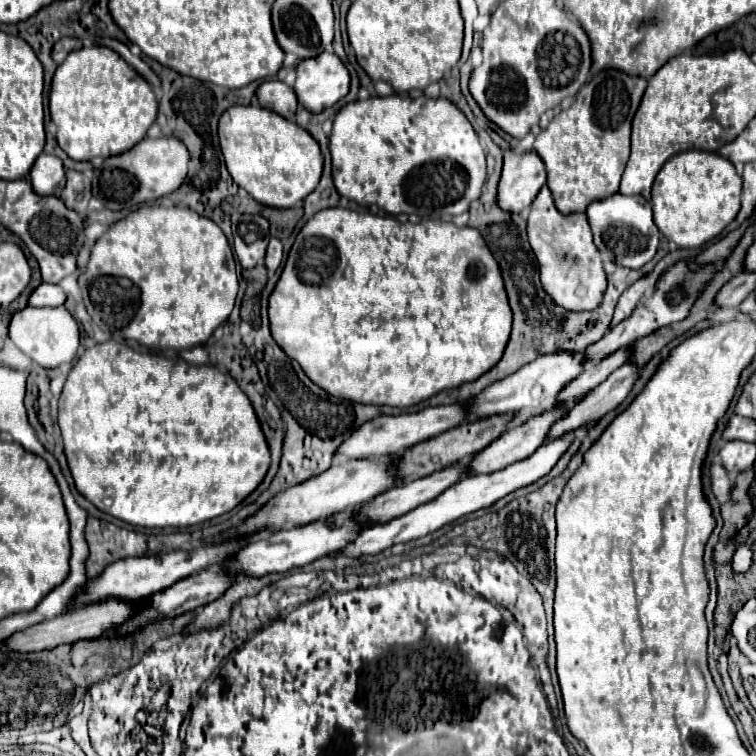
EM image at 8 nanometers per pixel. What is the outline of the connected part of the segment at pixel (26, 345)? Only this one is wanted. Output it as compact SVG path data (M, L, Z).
M25 307L17 311L11 317L9 325L9 337L15 343L17 349L21 349L25 355L35 359L41 367L59 367L61 363L73 363L79 349L79 327L75 319L69 315L69 311L61 307Z

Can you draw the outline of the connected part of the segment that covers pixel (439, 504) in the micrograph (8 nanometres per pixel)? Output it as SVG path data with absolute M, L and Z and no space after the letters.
M567 433L565 437L557 439L557 441L551 441L551 443L545 443L541 449L537 449L531 457L523 459L523 461L517 461L501 471L495 471L495 473L489 473L489 475L473 475L473 477L463 477L459 483L455 483L453 487L445 489L441 495L437 495L435 499L431 499L429 503L423 503L419 507L415 507L413 511L397 517L397 519L391 519L383 525L375 525L375 527L369 527L369 531L361 531L361 535L357 535L357 539L353 539L353 543L347 543L345 545L345 551L337 551L335 555L343 555L343 557L363 557L363 555L377 555L397 543L407 543L407 541L413 541L413 539L419 539L419 537L425 537L427 533L433 533L437 529L441 529L443 525L447 523L453 523L457 521L459 517L463 515L469 515L477 509L483 509L483 507L491 507L495 501L503 499L505 495L513 493L515 489L519 487L525 487L525 485L531 485L535 483L537 479L541 479L543 475L547 475L551 471L551 467L559 461L559 457L565 453L565 449L571 445L573 441L573 433Z

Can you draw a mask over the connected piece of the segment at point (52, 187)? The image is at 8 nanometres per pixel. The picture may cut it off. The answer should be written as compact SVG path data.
M41 153L29 171L29 181L39 195L57 195L65 187L65 169L61 159Z

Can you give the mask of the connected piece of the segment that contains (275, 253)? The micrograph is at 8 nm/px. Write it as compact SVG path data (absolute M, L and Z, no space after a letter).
M271 239L269 241L269 247L267 247L267 255L265 255L265 265L269 271L277 271L279 265L281 265L281 259L283 259L283 245L279 239Z

